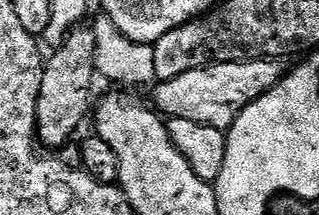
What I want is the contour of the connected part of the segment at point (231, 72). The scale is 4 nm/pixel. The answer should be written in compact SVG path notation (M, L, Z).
M260 58L254 62L217 62L195 72L183 72L183 76L175 76L175 80L156 83L152 91L152 105L169 118L195 120L199 124L211 124L211 128L228 131L247 104L259 100L259 96L275 88L275 84L283 77L281 66L280 61Z

